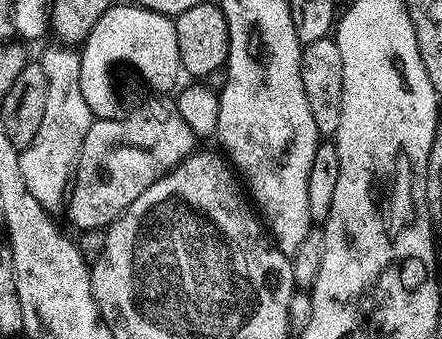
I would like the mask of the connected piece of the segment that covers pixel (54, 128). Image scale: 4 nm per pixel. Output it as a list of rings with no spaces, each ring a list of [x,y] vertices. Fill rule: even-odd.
[[[62,43],[51,44],[43,52],[41,63],[45,70],[45,82],[49,82],[49,91],[45,97],[45,115],[41,118],[41,126],[37,129],[37,138],[29,147],[19,153],[21,174],[25,178],[25,186],[29,186],[29,194],[41,202],[48,210],[64,203],[73,180],[75,165],[79,162],[81,146],[85,142],[85,134],[89,134],[89,126],[93,119],[85,97],[81,94],[80,53],[74,47]]]

